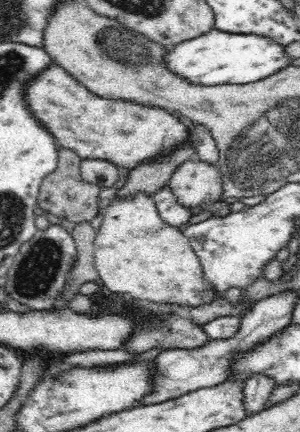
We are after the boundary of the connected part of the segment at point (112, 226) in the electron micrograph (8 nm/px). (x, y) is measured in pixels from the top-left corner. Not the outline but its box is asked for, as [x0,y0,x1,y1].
[94,192,214,307]

